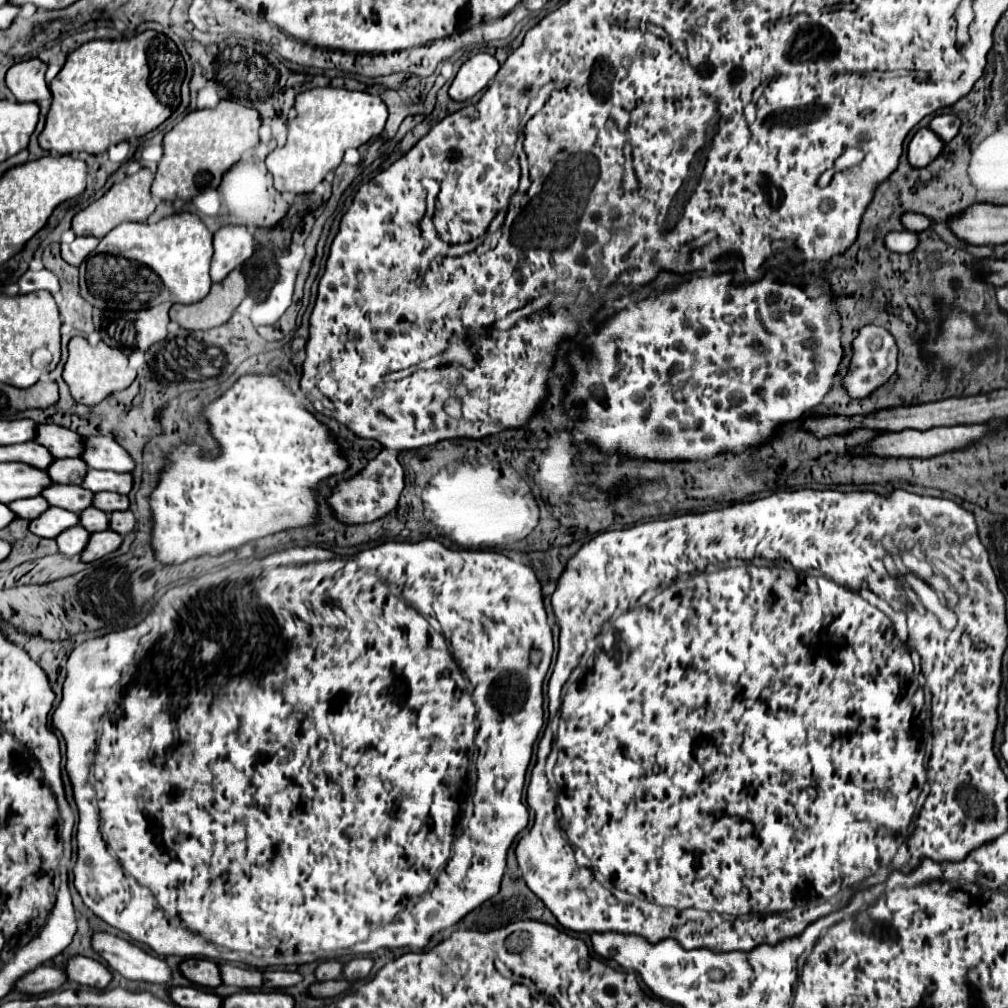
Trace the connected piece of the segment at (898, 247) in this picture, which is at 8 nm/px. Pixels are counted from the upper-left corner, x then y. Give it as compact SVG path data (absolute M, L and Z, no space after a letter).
M903 230L903 232L891 232L885 236L885 246L891 252L899 252L899 254L907 254L909 250L917 248L917 234Z

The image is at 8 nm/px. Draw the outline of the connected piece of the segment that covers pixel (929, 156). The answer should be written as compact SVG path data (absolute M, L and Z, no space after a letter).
M917 130L909 144L909 164L915 168L925 168L943 152L943 146L945 142L941 142L941 138L933 130Z

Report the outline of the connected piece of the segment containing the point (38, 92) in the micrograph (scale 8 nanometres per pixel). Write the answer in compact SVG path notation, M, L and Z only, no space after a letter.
M31 58L15 64L7 72L7 86L19 102L39 102L51 98L51 90L45 82L47 64L39 58Z

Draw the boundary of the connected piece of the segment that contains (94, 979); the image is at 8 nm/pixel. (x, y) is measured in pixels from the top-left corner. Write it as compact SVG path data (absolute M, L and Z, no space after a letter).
M75 956L67 962L67 974L71 980L91 986L91 988L105 988L111 982L111 972L107 966L93 958Z

